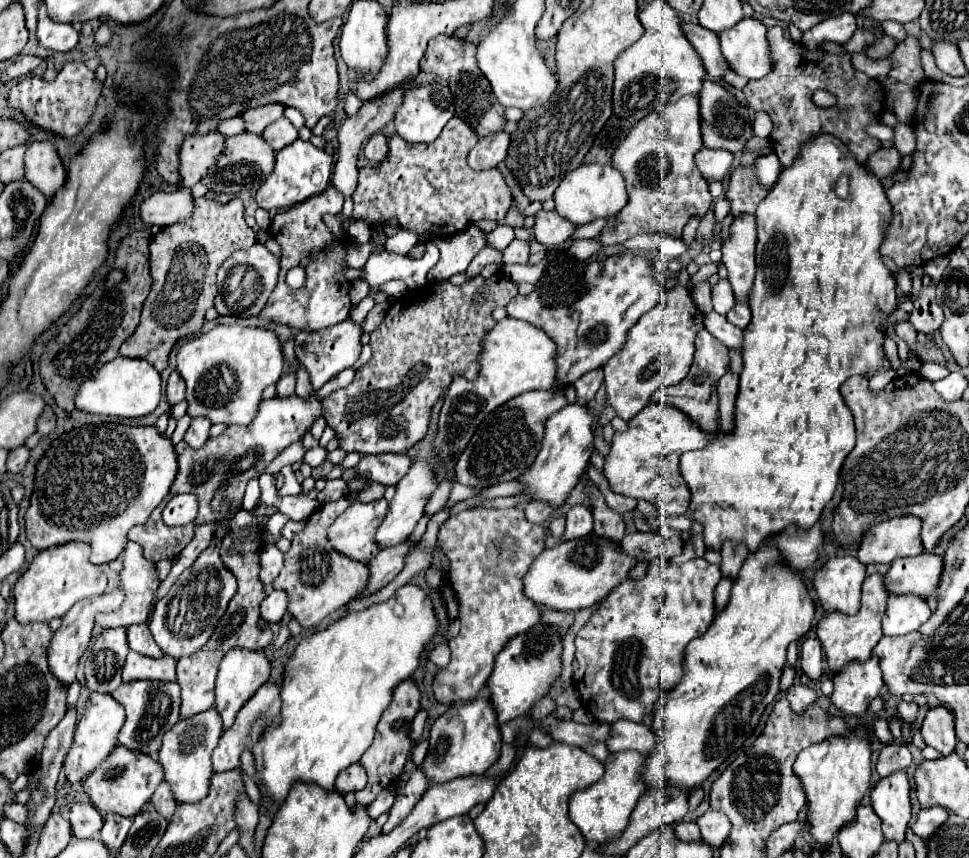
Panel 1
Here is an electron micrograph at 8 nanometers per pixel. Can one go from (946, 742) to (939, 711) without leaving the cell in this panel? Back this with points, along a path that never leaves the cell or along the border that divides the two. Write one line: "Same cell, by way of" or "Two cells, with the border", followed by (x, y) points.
Same cell, by way of (945, 727)

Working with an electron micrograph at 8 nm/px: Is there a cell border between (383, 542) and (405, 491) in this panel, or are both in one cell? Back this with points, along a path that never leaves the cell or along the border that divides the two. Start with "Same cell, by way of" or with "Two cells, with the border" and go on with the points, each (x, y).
Same cell, by way of (400, 516)

